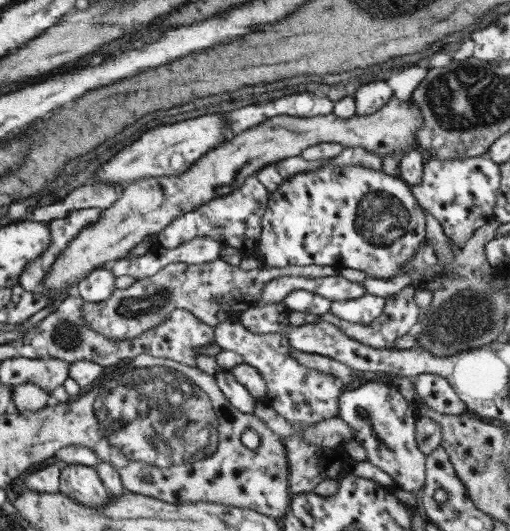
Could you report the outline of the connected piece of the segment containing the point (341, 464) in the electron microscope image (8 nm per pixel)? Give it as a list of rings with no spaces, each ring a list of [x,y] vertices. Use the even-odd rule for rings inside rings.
[[[289,438],[282,440],[287,461],[287,486],[291,496],[313,493],[314,487],[326,479],[338,480],[348,475],[353,461],[348,454],[341,449],[333,448],[328,452],[327,448],[319,448],[309,442],[302,442],[302,438]]]

